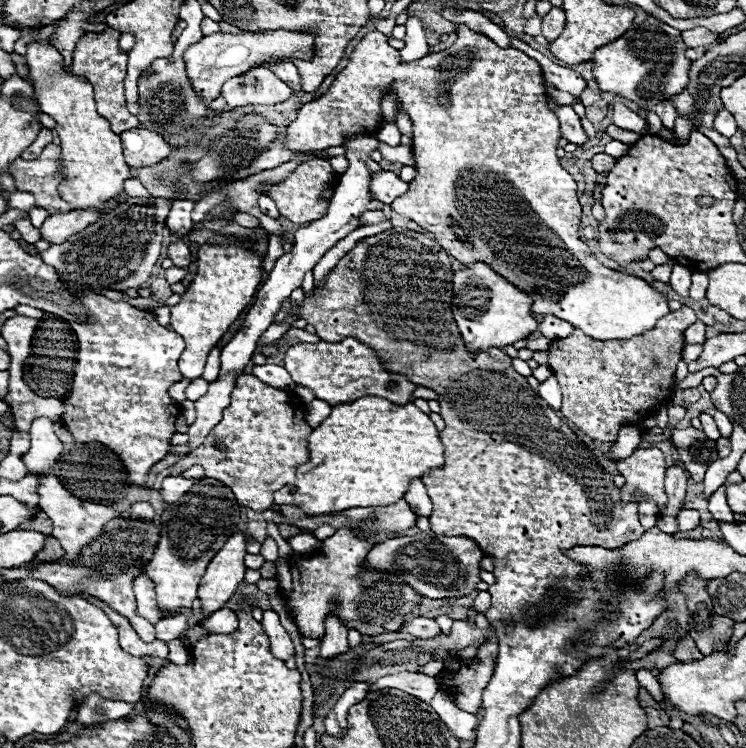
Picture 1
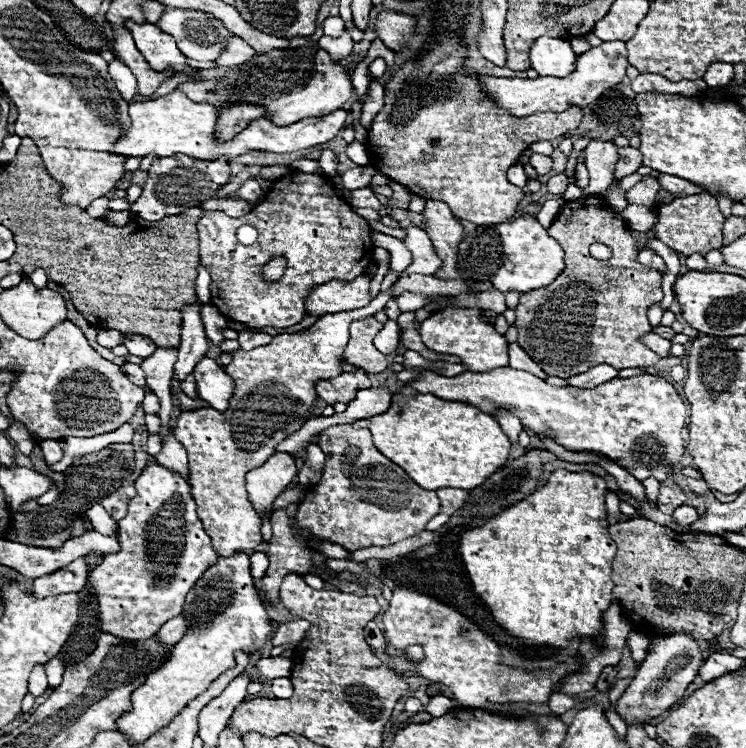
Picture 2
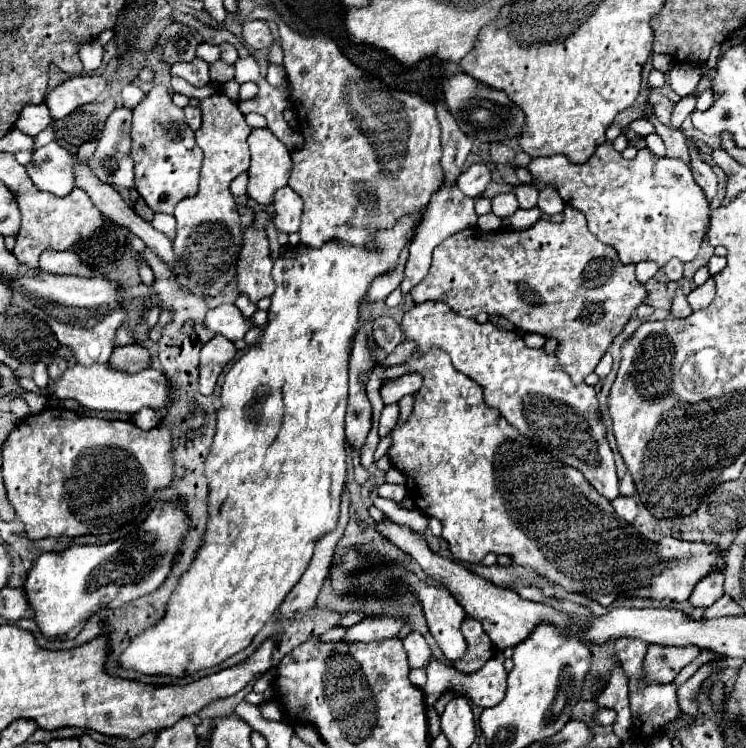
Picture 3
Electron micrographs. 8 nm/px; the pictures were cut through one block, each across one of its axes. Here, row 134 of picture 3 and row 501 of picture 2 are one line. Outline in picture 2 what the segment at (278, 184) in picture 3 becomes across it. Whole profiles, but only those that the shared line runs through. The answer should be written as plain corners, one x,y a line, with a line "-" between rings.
286,452
270,456
260,468
254,468
246,474
248,498
260,518
266,516
264,512
274,510
274,500
292,484
296,474
298,470
294,458

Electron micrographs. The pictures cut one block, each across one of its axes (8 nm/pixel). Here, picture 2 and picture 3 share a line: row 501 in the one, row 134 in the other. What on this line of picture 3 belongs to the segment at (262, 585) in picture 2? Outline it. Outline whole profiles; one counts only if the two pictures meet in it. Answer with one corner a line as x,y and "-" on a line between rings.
280,16
276,18
276,24
278,24
278,32
280,32
280,40
282,40
282,48
284,48
284,70
286,70
286,78
288,78
288,84
290,84
290,100
294,102
294,110
298,112
300,116
300,128
302,128
302,134
304,134
304,146
298,150
298,152
292,152
292,160
294,160
294,168
292,168
292,174
290,174
290,180
288,180
288,186
300,194
300,198
304,200
304,212
302,212
302,226
300,226
300,244
310,244
314,248
320,248
326,240
330,240
332,236
334,238
340,238
344,242
350,242
350,244
366,244
374,232
374,228
392,228
394,222
402,216
402,214
412,214
420,208
424,208
430,200
430,194
438,190
438,184
442,184
442,168
440,168
440,156
442,156
442,150
440,150
440,124
438,124
438,118
436,118
436,112
434,112
434,106
414,94
414,92
404,92
404,90
396,90
396,88
388,88
384,86
378,78
372,78
368,76
364,70
360,70
358,66
354,66
344,54
342,50
338,48
338,44
328,38
328,36
306,36
306,34
300,34
296,30
292,30

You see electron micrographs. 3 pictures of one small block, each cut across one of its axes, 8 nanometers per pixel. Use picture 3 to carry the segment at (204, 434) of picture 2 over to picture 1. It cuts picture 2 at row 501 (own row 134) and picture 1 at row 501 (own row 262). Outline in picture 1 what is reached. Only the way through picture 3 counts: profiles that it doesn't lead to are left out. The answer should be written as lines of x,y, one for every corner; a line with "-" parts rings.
200,478
190,492
186,492
174,506
168,506
162,514
162,526
160,526
160,542
156,548
154,558
150,560
150,564
146,566
144,574
154,582
154,590
156,590
156,602
160,608
162,618
172,618
178,616
180,608
190,608
194,598
196,598
196,590
198,590
198,582
206,572
206,566
210,564
210,560
214,558
214,554
226,544
226,538
230,538
230,534
236,532
236,524
240,522
240,504
236,502
232,490
228,486
224,486
222,482
214,480
214,478

